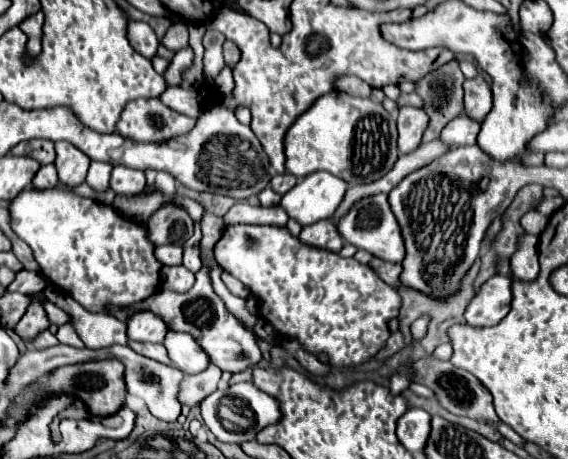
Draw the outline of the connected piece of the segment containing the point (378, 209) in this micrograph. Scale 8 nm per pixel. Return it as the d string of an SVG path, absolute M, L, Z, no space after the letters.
M377 193L377 195L369 197L369 199L359 199L355 203L355 209L351 209L349 213L345 213L339 219L337 229L339 229L341 237L347 243L355 245L357 249L369 251L371 255L375 255L379 259L385 259L385 261L391 261L391 263L403 263L403 259L405 259L403 235L401 235L397 217L393 215L391 205L389 205L385 193Z

